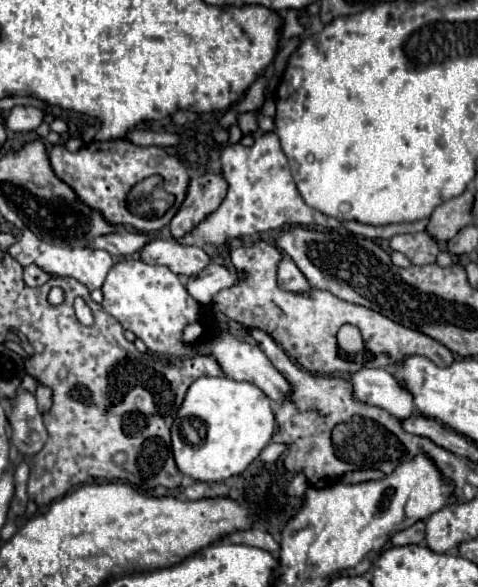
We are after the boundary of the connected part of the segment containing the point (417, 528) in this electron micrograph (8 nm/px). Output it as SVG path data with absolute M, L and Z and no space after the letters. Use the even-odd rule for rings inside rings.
M417 521L417 523L413 523L411 527L395 533L395 535L391 537L391 543L393 543L395 547L411 545L411 543L423 545L423 543L425 543L425 523L423 523L423 521Z

